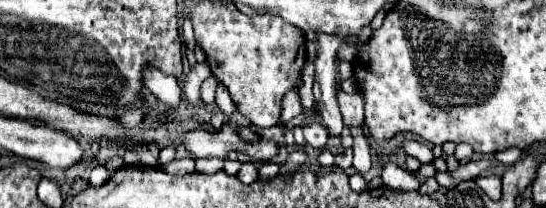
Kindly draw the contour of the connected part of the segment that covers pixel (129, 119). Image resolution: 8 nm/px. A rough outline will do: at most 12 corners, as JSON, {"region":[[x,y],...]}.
{"region":[[138,108],[116,116],[122,126],[134,128],[144,118]]}

